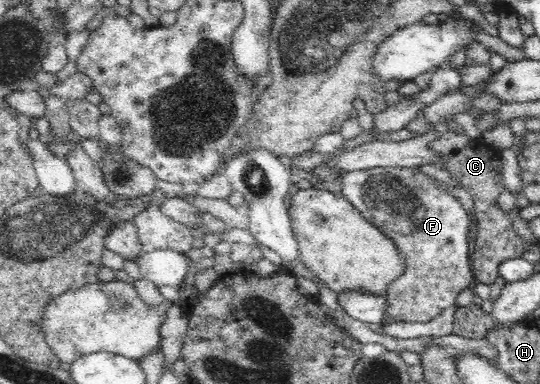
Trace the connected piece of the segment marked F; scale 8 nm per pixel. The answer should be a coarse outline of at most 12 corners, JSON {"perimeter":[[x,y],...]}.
{"perimeter":[[409,168],[342,175],[403,274],[385,323],[427,323],[475,282],[471,212]]}

